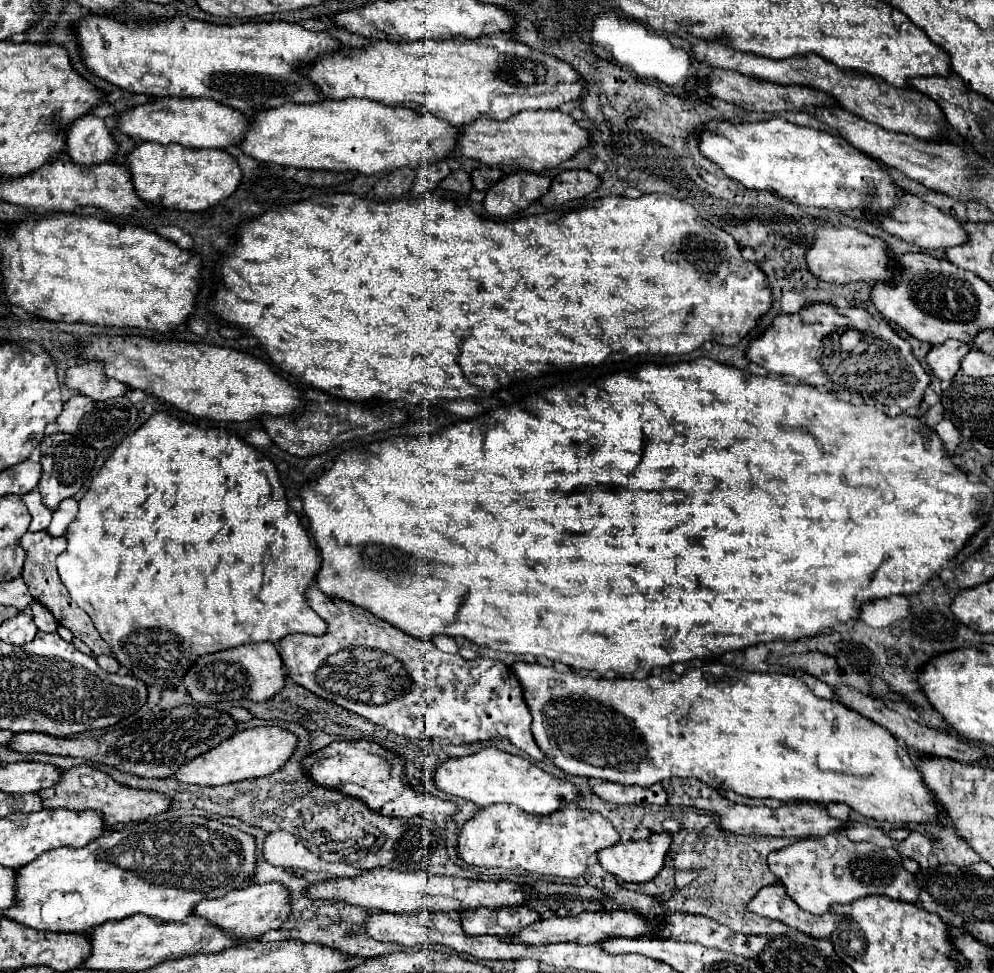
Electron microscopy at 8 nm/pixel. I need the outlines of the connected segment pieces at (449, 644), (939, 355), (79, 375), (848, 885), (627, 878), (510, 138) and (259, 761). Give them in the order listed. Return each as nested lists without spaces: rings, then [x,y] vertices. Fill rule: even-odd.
[[[433,636],[433,638],[427,638],[427,640],[431,640],[443,652],[451,652],[451,654],[457,654],[459,652],[459,646],[457,646],[455,638],[449,638],[449,636]]]
[[[947,340],[947,342],[931,346],[925,360],[939,380],[951,380],[955,376],[955,372],[959,370],[961,358],[969,350],[971,350],[969,344],[961,344],[959,340]]]
[[[79,362],[67,368],[65,386],[75,394],[89,396],[91,400],[109,400],[127,392],[125,384],[105,376],[103,364],[99,362]]]
[[[841,832],[825,838],[805,838],[769,854],[769,868],[785,886],[799,908],[813,914],[831,912],[833,904],[849,904],[867,896],[887,896],[901,902],[917,902],[917,880],[901,864],[895,848],[879,848],[873,842],[851,842]]]
[[[661,832],[645,840],[615,844],[599,852],[599,864],[619,882],[649,882],[663,870],[671,842],[671,834]]]
[[[537,110],[517,112],[509,120],[493,120],[491,116],[479,116],[477,122],[463,124],[457,132],[455,154],[473,158],[487,166],[505,164],[527,172],[543,172],[573,158],[587,144],[589,132],[581,128],[569,114],[561,110]]]
[[[261,726],[237,732],[233,738],[221,742],[217,748],[197,756],[195,760],[183,764],[175,778],[185,784],[199,784],[199,786],[221,786],[229,782],[241,782],[241,780],[253,780],[261,776],[269,776],[277,772],[277,768],[285,766],[289,762],[289,756],[293,756],[297,748],[297,738],[277,726]]]

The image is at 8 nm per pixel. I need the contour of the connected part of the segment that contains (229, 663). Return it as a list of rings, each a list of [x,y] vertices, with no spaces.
[[[259,642],[241,648],[237,646],[231,650],[201,656],[201,660],[197,660],[193,668],[189,668],[183,684],[187,686],[191,698],[205,706],[209,706],[211,702],[237,702],[239,698],[265,702],[281,692],[285,686],[283,660],[273,642]]]

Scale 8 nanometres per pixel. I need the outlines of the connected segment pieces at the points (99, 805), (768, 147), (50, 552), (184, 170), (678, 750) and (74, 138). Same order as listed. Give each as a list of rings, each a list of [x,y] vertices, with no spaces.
[[[81,764],[71,770],[65,770],[61,780],[47,790],[41,790],[45,808],[65,808],[65,810],[101,810],[105,814],[105,822],[109,826],[119,822],[143,822],[151,816],[167,812],[171,808],[171,798],[153,790],[139,790],[125,784],[115,782],[109,774],[99,768]]]
[[[773,118],[767,122],[741,122],[731,124],[727,120],[711,120],[705,130],[695,132],[699,138],[701,156],[715,162],[729,178],[739,180],[745,188],[767,190],[777,196],[789,198],[795,204],[805,206],[823,206],[829,210],[849,212],[855,208],[869,208],[873,212],[883,212],[883,208],[891,208],[897,204],[897,186],[885,172],[885,168],[873,158],[865,156],[841,136],[833,136],[829,132],[821,132],[807,126],[795,126],[783,118]]]
[[[41,530],[41,532],[27,532],[27,534],[21,538],[21,546],[23,546],[25,552],[27,552],[27,560],[25,560],[25,568],[23,568],[23,574],[21,574],[21,576],[23,576],[23,580],[27,582],[27,586],[29,586],[29,590],[31,590],[31,596],[33,596],[39,604],[43,604],[43,606],[55,616],[55,620],[57,620],[61,626],[69,628],[75,638],[83,640],[83,642],[91,648],[93,656],[111,654],[111,648],[105,644],[105,640],[101,640],[101,636],[99,636],[99,632],[95,630],[91,618],[89,618],[81,608],[77,608],[77,604],[71,600],[69,590],[65,588],[65,584],[61,584],[61,578],[59,578],[59,572],[57,572],[57,566],[55,566],[55,558],[57,558],[57,554],[61,554],[61,552],[65,550],[65,538],[63,538],[63,536],[61,536],[61,538],[53,538],[53,536],[49,536],[45,530]]]
[[[143,142],[135,146],[127,154],[127,168],[133,178],[135,192],[141,200],[151,202],[151,204],[161,204],[163,208],[175,208],[175,210],[205,210],[209,206],[215,206],[223,198],[235,192],[239,180],[241,180],[241,170],[235,162],[233,156],[229,156],[225,150],[193,150],[185,148],[181,144],[169,144],[161,146],[157,142]]]
[[[515,662],[511,668],[523,686],[523,698],[529,706],[531,716],[533,716],[531,732],[535,736],[537,746],[565,774],[583,776],[583,778],[601,778],[601,780],[611,780],[611,782],[621,782],[621,784],[639,784],[639,786],[651,786],[651,784],[663,782],[667,778],[697,778],[715,790],[731,790],[735,794],[749,796],[749,798],[775,798],[781,802],[813,800],[819,804],[845,802],[849,808],[853,808],[855,812],[859,812],[863,816],[869,816],[875,820],[899,822],[899,824],[935,820],[935,816],[937,816],[937,808],[935,808],[937,804],[935,804],[929,788],[923,784],[921,772],[915,768],[907,750],[897,744],[897,740],[891,736],[889,730],[877,726],[869,718],[857,714],[855,710],[847,708],[841,702],[829,702],[829,700],[817,698],[801,680],[797,680],[793,676],[743,672],[743,670],[733,668],[733,666],[729,670],[727,666],[723,666],[719,662],[703,664],[701,668],[687,668],[681,676],[675,674],[673,670],[663,670],[659,676],[647,676],[643,680],[637,680],[637,678],[615,678],[615,680],[591,678],[591,676],[581,676],[575,672],[559,672],[553,666],[541,666],[537,662],[533,662],[533,664]]]
[[[85,114],[67,128],[65,152],[77,164],[101,164],[115,156],[117,144],[103,118]]]

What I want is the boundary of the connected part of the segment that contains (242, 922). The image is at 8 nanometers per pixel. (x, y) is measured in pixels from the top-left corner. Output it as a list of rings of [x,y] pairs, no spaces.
[[[277,882],[249,884],[243,890],[233,890],[233,892],[225,894],[223,898],[201,900],[201,904],[197,904],[197,908],[195,908],[195,914],[229,930],[235,936],[261,938],[265,932],[283,926],[285,918],[291,912],[291,900],[293,900],[293,892],[283,884],[277,884]]]

